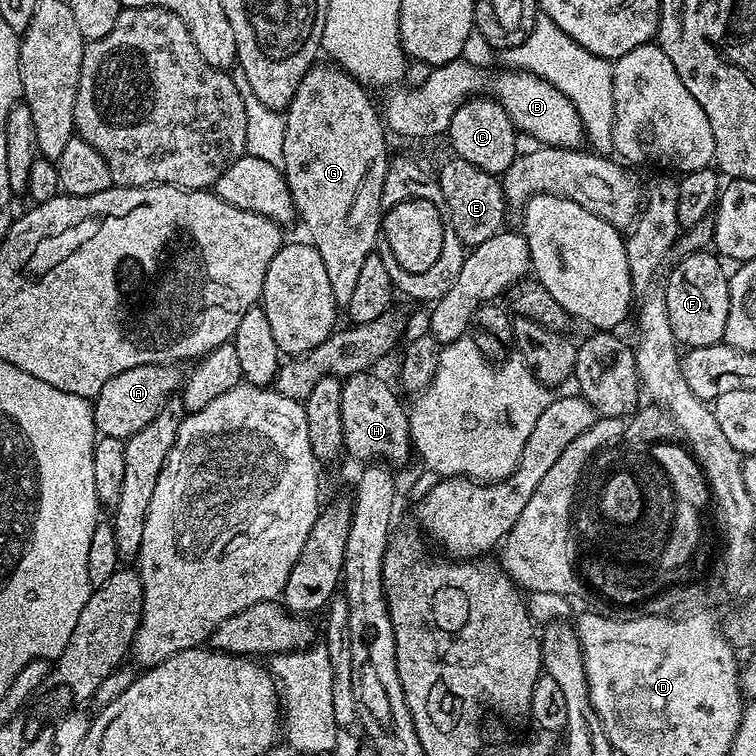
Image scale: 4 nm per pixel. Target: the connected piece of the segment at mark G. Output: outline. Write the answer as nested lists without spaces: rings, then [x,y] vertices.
[[[317,62],[309,68],[308,73],[302,78],[302,82],[298,82],[298,90],[294,94],[292,101],[288,103],[286,111],[283,113],[284,125],[286,126],[286,142],[282,142],[282,158],[284,159],[284,167],[282,169],[288,189],[292,195],[292,206],[298,220],[308,227],[310,235],[310,243],[316,247],[318,254],[322,254],[322,263],[326,266],[326,274],[330,278],[330,290],[334,294],[334,302],[337,309],[347,309],[350,297],[354,294],[354,289],[358,283],[358,277],[362,270],[362,262],[366,262],[368,256],[373,255],[374,249],[377,247],[380,238],[380,225],[385,223],[386,209],[382,204],[382,194],[386,186],[386,174],[388,173],[388,165],[390,163],[390,155],[388,156],[388,140],[386,135],[386,125],[382,119],[382,112],[379,107],[372,105],[372,100],[368,97],[369,89],[361,84],[359,80],[355,80],[351,74],[344,71],[339,64],[335,62]]]

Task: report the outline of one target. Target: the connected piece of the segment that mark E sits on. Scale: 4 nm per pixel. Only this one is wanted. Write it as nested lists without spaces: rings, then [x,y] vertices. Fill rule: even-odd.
[[[453,155],[451,159],[438,171],[442,198],[446,202],[446,220],[454,226],[454,234],[458,234],[465,249],[471,250],[486,242],[486,238],[494,238],[494,234],[505,227],[504,185],[486,170],[478,170],[474,162],[466,162],[457,155]]]

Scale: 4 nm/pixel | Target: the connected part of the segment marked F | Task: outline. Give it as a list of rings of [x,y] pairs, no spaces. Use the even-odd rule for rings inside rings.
[[[701,250],[679,257],[668,276],[668,285],[662,288],[670,330],[674,330],[677,345],[685,349],[705,348],[724,339],[726,314],[730,314],[730,276],[727,271],[724,273],[721,257],[709,252]]]

